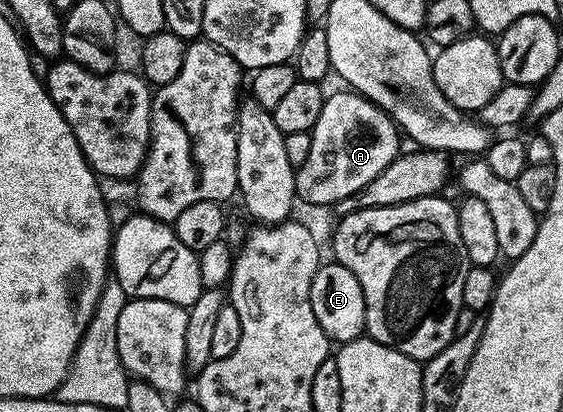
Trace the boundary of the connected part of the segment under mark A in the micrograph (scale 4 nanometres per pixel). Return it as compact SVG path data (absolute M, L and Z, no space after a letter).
M330 92L312 135L311 155L295 171L298 200L331 207L361 190L400 154L401 133L384 110L359 93Z

